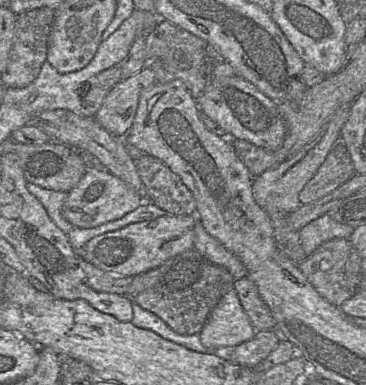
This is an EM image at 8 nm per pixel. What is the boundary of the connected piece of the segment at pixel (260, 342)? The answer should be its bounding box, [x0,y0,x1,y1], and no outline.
[227,330,279,369]

